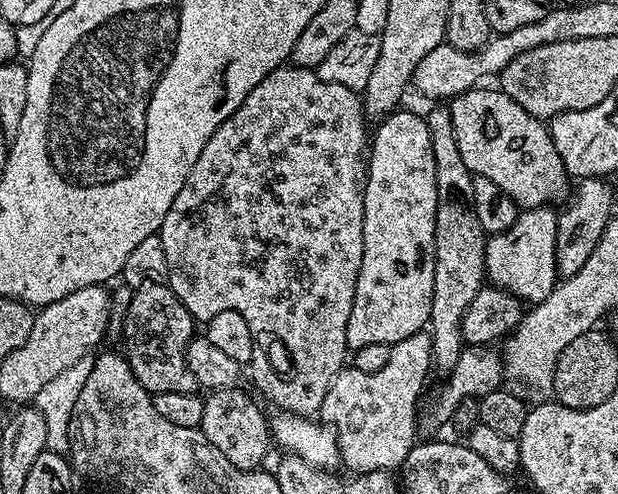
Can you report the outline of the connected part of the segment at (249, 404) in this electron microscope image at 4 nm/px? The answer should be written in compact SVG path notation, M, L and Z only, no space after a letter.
M239 385L226 387L206 396L201 430L213 445L217 445L217 449L221 449L221 453L225 453L227 460L237 465L237 469L254 471L264 466L263 458L273 447L273 440L268 416L263 416L262 409L241 388Z

